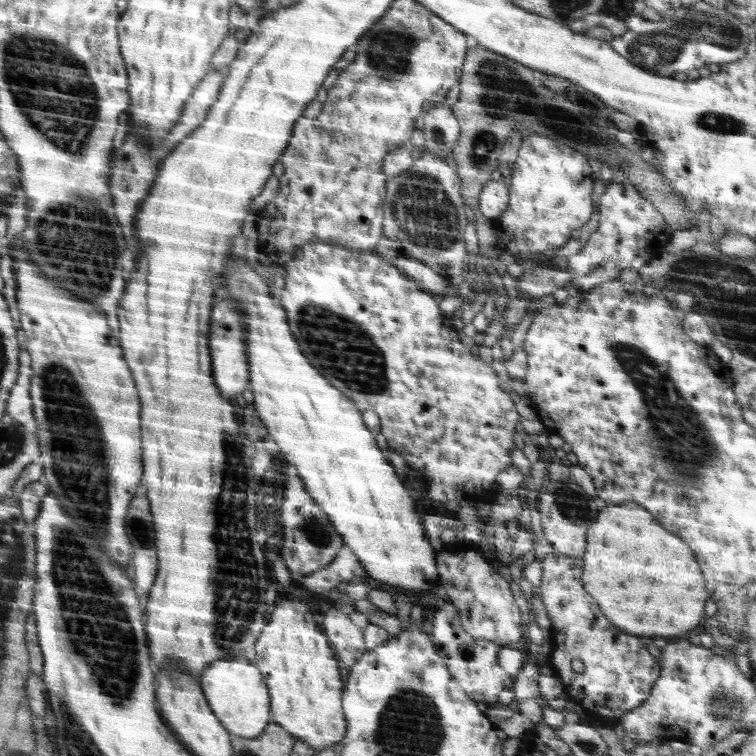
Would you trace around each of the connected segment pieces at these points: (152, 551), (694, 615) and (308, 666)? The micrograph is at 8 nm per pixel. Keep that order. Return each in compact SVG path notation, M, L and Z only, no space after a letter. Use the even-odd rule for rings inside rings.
M155 546L134 551L130 572L137 584L137 593L147 597L158 572L157 548Z
M632 502L608 505L598 514L597 520L589 529L590 546L586 546L584 554L586 574L582 574L582 580L585 590L598 598L601 611L606 610L606 618L616 626L622 626L628 634L638 636L678 636L696 628L704 616L708 592L692 550L678 536L664 530L653 514Z
M276 598L273 617L254 645L256 662L270 685L274 723L285 727L294 739L302 739L317 752L336 746L346 736L342 714L342 676L326 634L318 628L310 606Z

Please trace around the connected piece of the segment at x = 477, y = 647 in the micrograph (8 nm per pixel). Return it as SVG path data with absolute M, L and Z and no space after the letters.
M452 604L436 610L432 630L434 630L432 639L437 645L441 658L446 659L450 674L471 699L489 705L497 704L498 694L502 690L512 689L516 676L508 674L498 663L498 652L503 646L508 645L470 636L461 625L460 612Z

